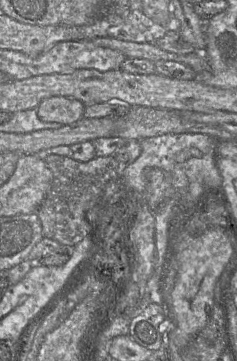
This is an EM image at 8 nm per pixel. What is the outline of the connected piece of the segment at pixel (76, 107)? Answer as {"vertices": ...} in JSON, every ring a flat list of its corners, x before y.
{"vertices":[[53,96,44,99,37,107,37,115,44,122,71,124,84,117,85,105,76,99]]}

